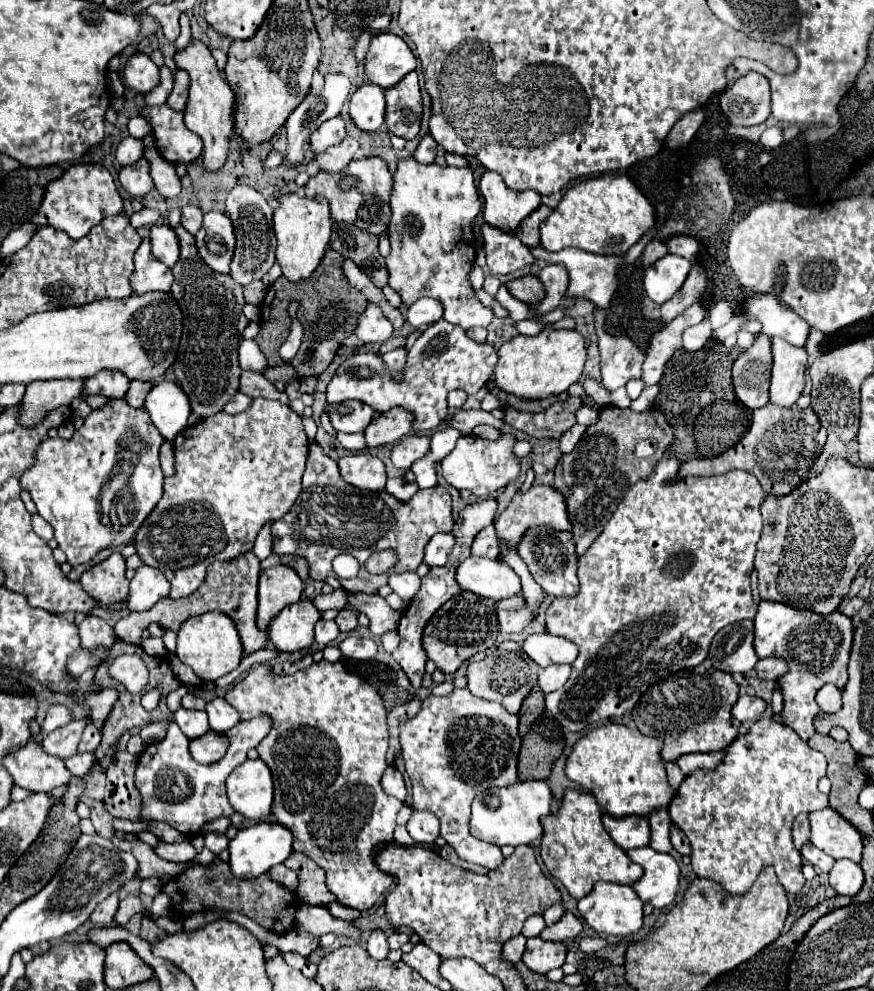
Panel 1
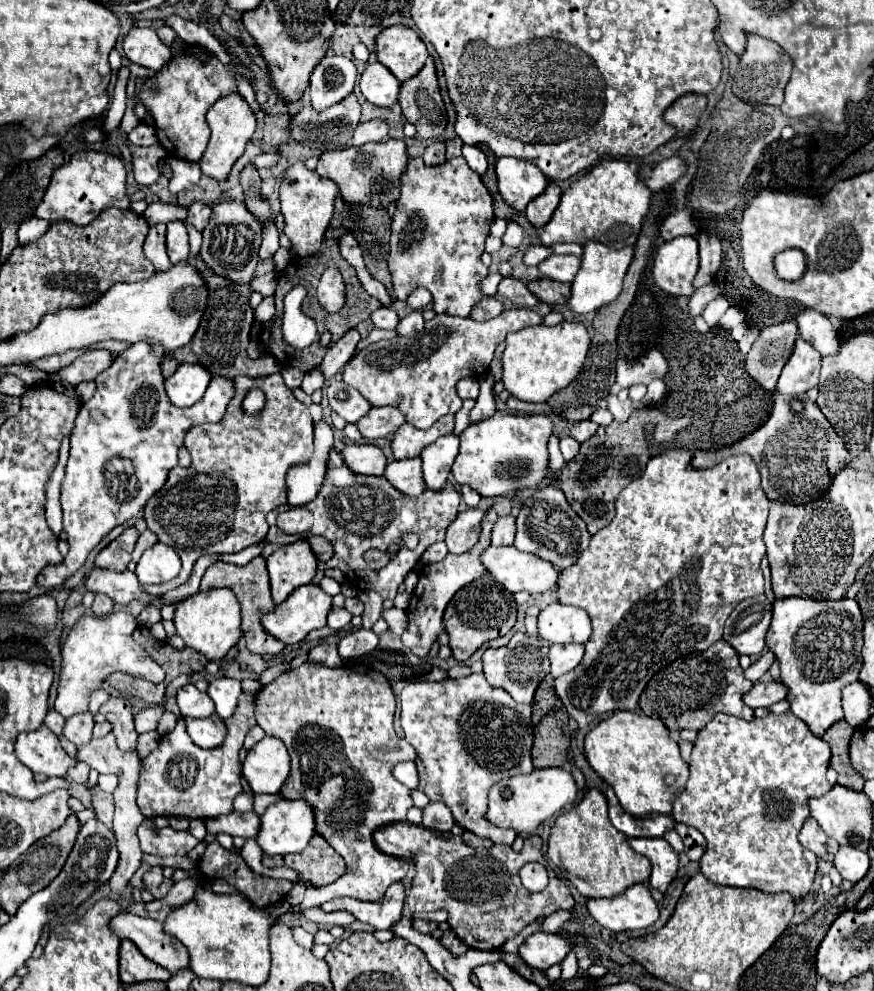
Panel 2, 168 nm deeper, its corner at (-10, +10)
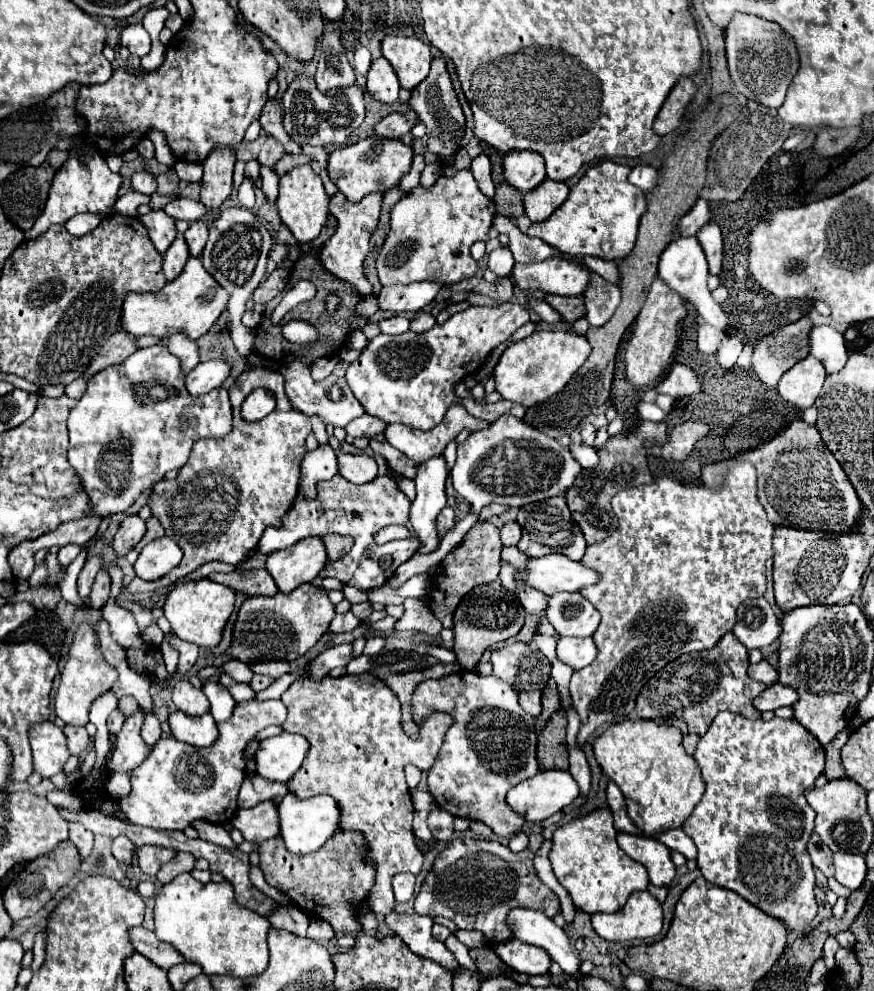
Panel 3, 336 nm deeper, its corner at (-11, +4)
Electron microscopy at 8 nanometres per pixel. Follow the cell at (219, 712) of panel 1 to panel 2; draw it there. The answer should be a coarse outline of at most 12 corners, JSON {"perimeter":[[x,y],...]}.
{"perimeter":[[215,678],[207,694],[217,714],[225,720],[235,712],[241,682]]}

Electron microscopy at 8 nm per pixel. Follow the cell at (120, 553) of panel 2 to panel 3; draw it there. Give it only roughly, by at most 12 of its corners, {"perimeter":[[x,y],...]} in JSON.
{"perimeter":[[128,516],[114,538],[116,556],[126,556],[144,536],[146,522]]}

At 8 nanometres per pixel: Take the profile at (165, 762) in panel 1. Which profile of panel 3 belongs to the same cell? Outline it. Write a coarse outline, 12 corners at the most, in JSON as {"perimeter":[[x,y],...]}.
{"perimeter":[[282,700],[240,702],[212,746],[158,740],[120,800],[132,824],[232,820],[244,746]]}

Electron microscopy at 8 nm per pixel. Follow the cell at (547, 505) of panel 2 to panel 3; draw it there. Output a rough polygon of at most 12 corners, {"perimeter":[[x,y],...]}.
{"perimeter":[[564,496],[522,506],[518,548],[530,558],[584,556]]}

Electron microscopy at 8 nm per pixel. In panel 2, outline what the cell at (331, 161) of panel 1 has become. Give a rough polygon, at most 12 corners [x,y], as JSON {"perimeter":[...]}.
{"perimeter":[[385,120],[363,122],[355,128],[351,146],[387,140]]}

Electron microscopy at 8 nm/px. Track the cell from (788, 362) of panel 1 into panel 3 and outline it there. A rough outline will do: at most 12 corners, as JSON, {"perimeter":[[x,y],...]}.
{"perimeter":[[806,356],[782,376],[778,392],[806,410],[818,398],[826,370]]}

